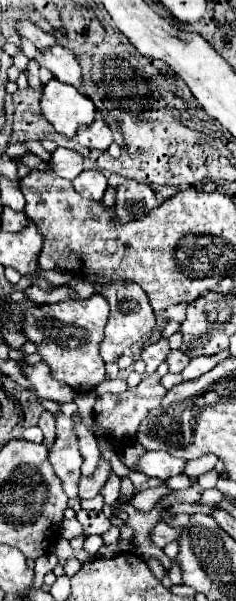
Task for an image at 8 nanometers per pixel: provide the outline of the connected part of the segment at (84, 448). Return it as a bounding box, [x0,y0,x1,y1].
[75,418,101,476]

